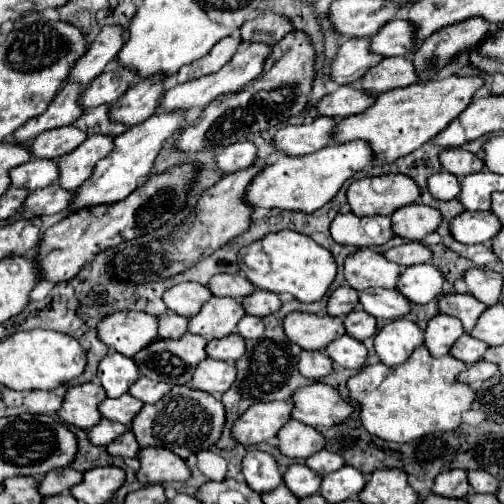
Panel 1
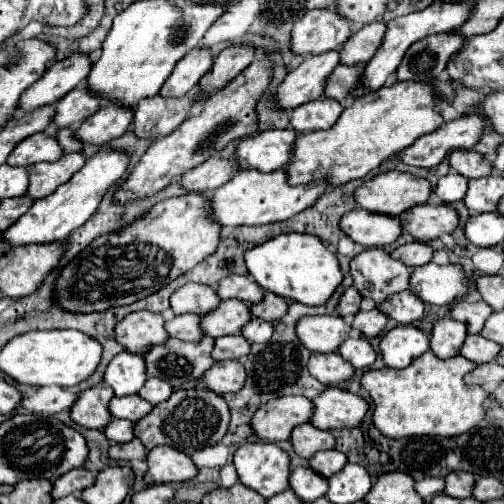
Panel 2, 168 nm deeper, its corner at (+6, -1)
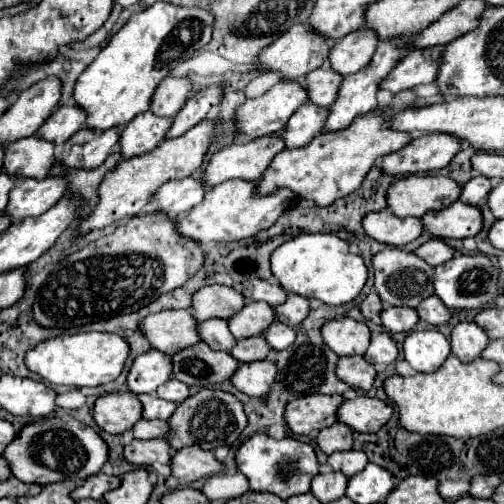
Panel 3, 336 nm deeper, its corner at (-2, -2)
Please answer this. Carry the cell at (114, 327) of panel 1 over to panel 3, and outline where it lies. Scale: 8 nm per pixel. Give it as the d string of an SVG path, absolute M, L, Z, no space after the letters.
M164 310L150 314L140 322L140 328L156 350L170 356L202 342L198 336L198 320L186 310Z

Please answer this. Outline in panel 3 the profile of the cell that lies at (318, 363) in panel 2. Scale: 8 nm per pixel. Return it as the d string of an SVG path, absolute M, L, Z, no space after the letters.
M342 356L338 360L336 374L352 388L368 392L376 378L376 366L370 364L364 356Z

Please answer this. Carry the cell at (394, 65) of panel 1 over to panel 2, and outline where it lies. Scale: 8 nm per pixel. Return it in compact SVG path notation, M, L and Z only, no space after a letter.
M338 65L334 69L334 73L328 77L324 95L340 101L342 105L348 105L348 101L352 101L352 97L348 97L348 93L352 93L352 85L356 85L356 81L360 81L362 71L364 71L364 65Z

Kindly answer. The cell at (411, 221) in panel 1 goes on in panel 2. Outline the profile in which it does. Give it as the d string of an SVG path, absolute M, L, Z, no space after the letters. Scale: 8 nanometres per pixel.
M416 205L400 215L400 223L402 223L402 229L410 233L416 241L432 241L444 233L452 233L458 225L458 215L448 205Z

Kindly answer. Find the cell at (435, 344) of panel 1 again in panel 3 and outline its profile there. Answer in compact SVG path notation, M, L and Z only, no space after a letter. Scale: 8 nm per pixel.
M460 322L450 336L452 354L458 356L462 362L472 362L480 358L488 342L488 334L476 322Z

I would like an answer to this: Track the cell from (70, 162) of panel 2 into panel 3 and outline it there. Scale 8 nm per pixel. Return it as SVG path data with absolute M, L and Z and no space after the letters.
M24 178L10 190L10 200L4 208L4 214L8 214L8 218L14 222L40 216L62 198L64 190L64 178Z

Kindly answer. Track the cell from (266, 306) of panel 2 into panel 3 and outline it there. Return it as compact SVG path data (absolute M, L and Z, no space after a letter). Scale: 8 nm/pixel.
M288 294L288 300L280 306L274 308L276 310L276 318L282 322L282 324L288 324L288 326L300 326L300 322L308 316L308 310L310 310L310 302L308 298L304 296L298 296L298 294Z

